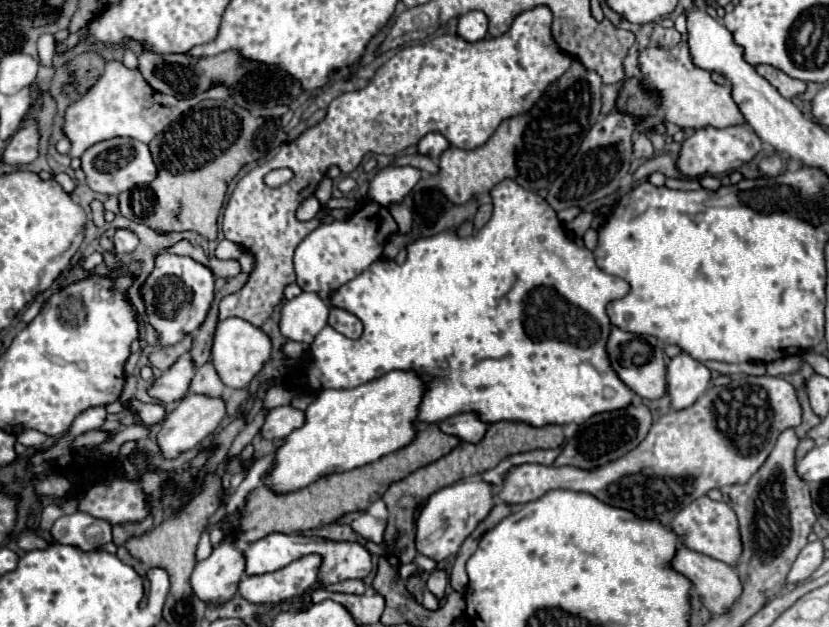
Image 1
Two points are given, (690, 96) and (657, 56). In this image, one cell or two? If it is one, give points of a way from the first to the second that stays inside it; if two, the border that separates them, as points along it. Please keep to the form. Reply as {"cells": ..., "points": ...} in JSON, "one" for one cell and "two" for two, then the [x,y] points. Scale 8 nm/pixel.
{"cells":"one","points":[[676,77]]}

